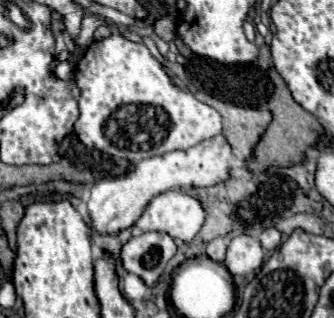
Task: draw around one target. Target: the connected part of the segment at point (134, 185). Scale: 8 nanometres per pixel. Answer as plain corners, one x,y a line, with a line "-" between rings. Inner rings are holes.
216,135
200,141
194,147
138,161
124,175
97,179
89,187
90,199
86,203
90,225
98,233
118,233
134,225
134,221
142,215
144,207
148,205
148,201
168,191
170,187
210,187
214,183
226,181
230,157
232,149
228,141
224,139
224,135

